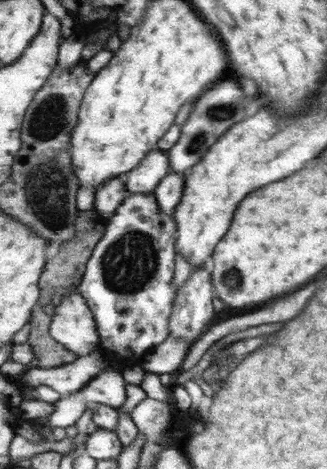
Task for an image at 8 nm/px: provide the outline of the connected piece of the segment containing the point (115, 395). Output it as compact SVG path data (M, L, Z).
M116 369L102 371L80 391L61 397L56 403L56 412L49 416L49 424L62 428L75 425L82 414L96 403L121 408L126 403L126 395L128 391L122 372Z

